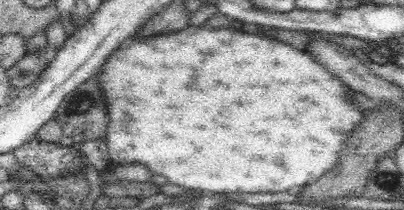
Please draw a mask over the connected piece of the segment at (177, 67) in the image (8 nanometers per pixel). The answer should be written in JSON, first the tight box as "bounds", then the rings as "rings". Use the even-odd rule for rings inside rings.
{"bounds":[93,26,365,194],"rings":[[[187,26],[178,33],[160,34],[152,39],[150,37],[152,35],[130,37],[123,46],[108,55],[106,63],[98,71],[101,73],[100,76],[93,77],[100,84],[106,102],[108,127],[106,127],[104,141],[113,164],[124,166],[139,163],[145,165],[152,174],[166,177],[168,183],[192,190],[200,189],[205,194],[293,192],[320,179],[338,163],[338,153],[342,151],[348,133],[352,133],[364,119],[365,111],[358,108],[354,100],[348,102],[349,87],[340,78],[333,76],[305,50],[296,49],[290,44],[261,35],[252,28],[235,30],[233,27],[208,29],[202,26],[194,28]]]}

